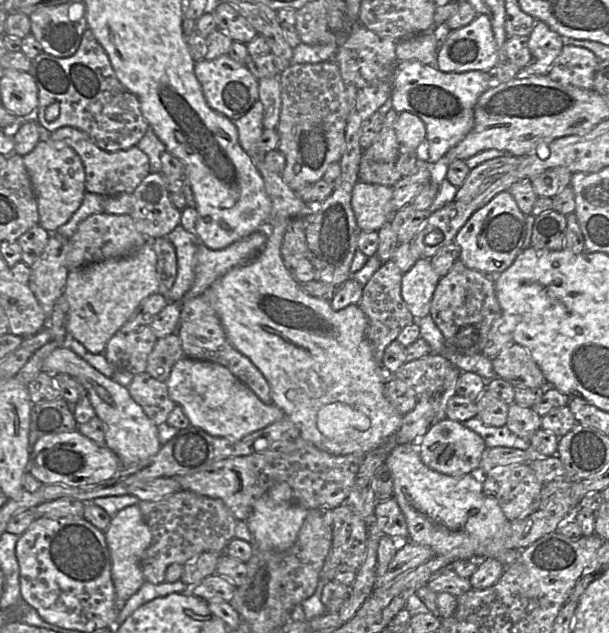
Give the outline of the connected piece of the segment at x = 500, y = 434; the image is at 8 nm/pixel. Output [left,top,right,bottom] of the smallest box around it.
[461,416,531,450]

